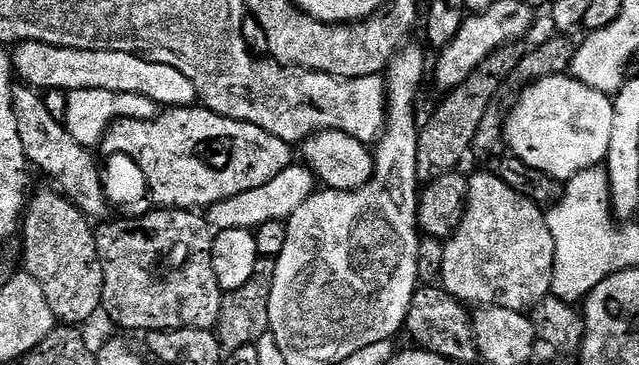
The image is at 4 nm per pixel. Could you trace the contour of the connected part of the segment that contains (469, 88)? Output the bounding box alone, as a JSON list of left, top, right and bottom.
[417,72,501,180]

